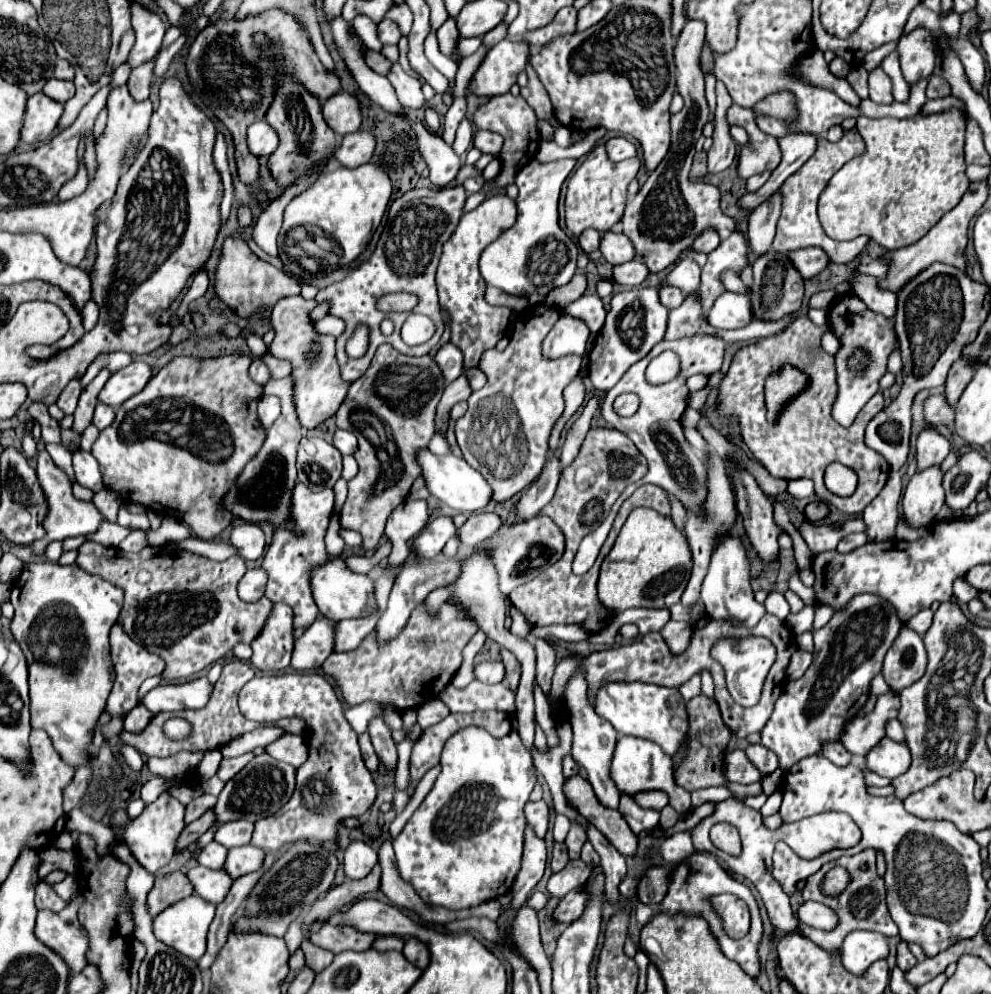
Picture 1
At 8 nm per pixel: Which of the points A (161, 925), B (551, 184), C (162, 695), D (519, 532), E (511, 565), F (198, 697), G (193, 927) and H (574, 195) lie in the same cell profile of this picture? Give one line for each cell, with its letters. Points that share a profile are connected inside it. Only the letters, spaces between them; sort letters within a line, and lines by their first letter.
A G
B
C F
D E
H

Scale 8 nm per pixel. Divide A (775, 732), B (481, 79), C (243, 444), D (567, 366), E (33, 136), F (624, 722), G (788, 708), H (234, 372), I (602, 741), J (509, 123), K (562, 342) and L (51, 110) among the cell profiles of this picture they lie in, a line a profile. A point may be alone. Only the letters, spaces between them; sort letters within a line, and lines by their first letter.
A G
B
C H
D
E L
F
I
J
K

